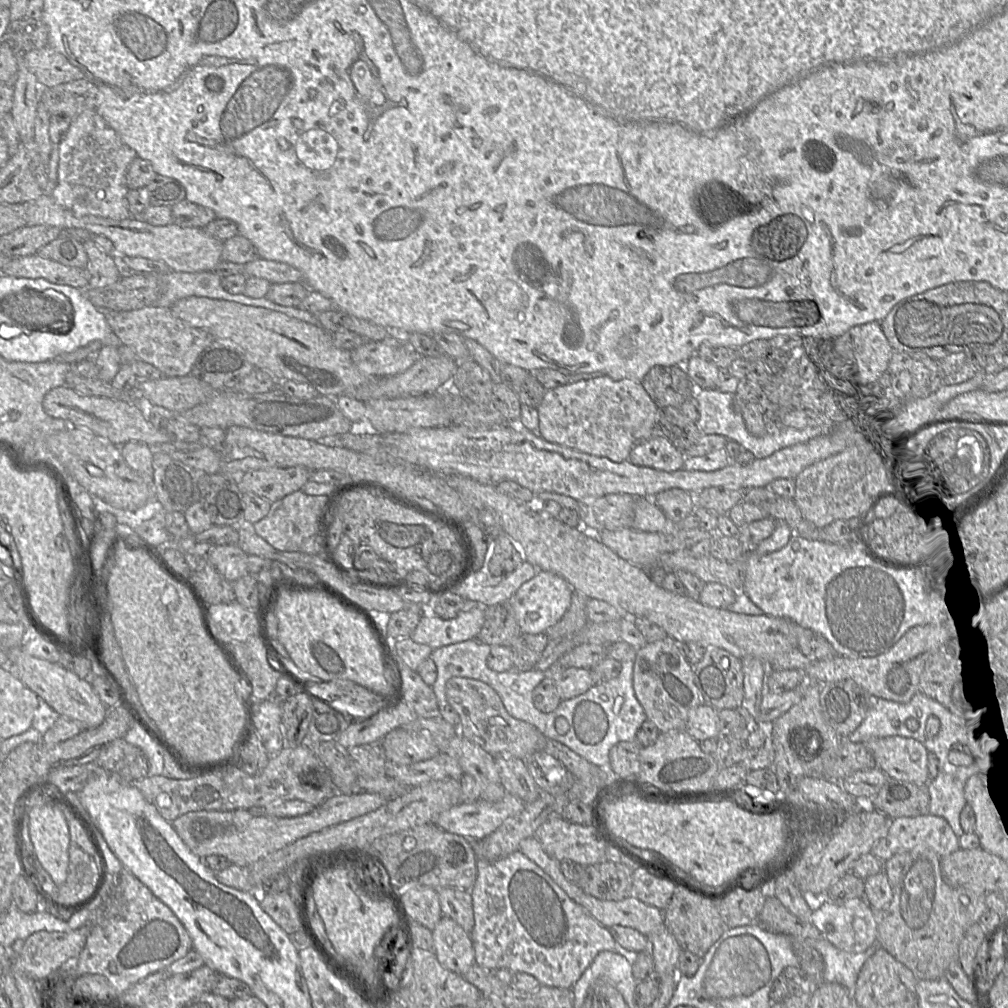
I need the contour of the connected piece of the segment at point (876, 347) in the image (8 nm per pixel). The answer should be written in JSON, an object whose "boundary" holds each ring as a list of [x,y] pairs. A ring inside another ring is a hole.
{"boundary":[[[872,321],[852,326],[838,337],[838,357],[835,373],[858,383],[880,375],[888,368],[893,349],[883,333],[881,323]]]}

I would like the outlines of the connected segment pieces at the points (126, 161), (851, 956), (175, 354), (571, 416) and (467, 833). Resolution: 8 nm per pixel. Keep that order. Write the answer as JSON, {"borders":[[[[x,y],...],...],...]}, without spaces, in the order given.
{"borders":[[[[96,110],[84,111],[71,121],[65,138],[58,145],[58,150],[59,150],[59,161],[58,161],[57,183],[53,189],[51,185],[51,194],[50,194],[50,196],[55,200],[55,202],[58,205],[71,211],[76,217],[97,216],[97,217],[108,218],[117,221],[122,221],[132,217],[128,209],[128,202],[126,198],[127,192],[129,190],[126,184],[126,171],[130,163],[138,155],[134,149],[130,148],[125,143],[123,143],[123,141],[120,139],[116,131],[107,124],[107,122],[97,113]]],[[[805,939],[823,957],[824,981],[838,983],[852,991],[865,961],[880,947],[878,944],[860,953],[848,953],[834,947],[828,940]]],[[[145,307],[126,312],[101,311],[105,314],[109,326],[122,345],[133,348],[138,360],[154,366],[164,377],[189,376],[198,356],[215,341],[215,337],[210,332],[189,326],[175,317],[170,308],[167,307]]],[[[607,375],[547,390],[537,410],[539,414],[538,434],[546,441],[586,454],[606,457],[613,462],[627,460],[634,445],[645,440],[658,427],[659,408],[645,391],[641,382],[631,379],[613,380]]],[[[509,793],[497,802],[461,802],[442,812],[436,819],[436,825],[449,833],[479,841],[507,818],[519,814],[525,806],[525,802]]]]}

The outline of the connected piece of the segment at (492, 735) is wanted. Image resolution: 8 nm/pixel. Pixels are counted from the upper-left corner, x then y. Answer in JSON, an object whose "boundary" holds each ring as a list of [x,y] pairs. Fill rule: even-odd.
{"boundary":[[[452,677],[446,683],[445,694],[447,703],[460,717],[460,734],[490,755],[526,760],[535,752],[543,751],[543,734],[533,725],[512,717],[488,684],[470,678]]]}

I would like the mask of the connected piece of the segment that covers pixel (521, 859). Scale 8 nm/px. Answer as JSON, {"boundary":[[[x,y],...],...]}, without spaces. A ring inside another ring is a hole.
{"boundary":[[[519,850],[494,862],[487,861],[483,858],[477,858],[476,866],[478,874],[475,883],[470,890],[475,921],[470,936],[475,951],[475,964],[481,968],[487,971],[507,969],[510,972],[526,972],[534,976],[541,985],[571,989],[598,953],[601,951],[617,951],[617,947],[620,947],[611,934],[609,928],[600,924],[583,906],[572,900],[542,868],[531,861]]]}

